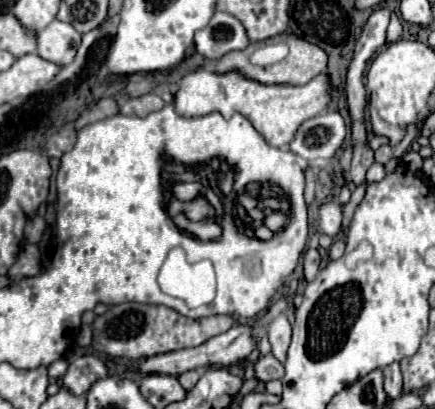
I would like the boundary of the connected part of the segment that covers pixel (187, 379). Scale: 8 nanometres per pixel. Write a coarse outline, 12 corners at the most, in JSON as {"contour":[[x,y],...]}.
{"contour":[[187,370],[179,376],[185,390],[197,384],[199,370]]}

